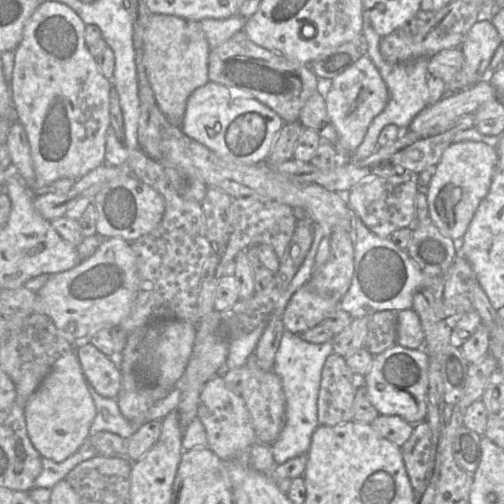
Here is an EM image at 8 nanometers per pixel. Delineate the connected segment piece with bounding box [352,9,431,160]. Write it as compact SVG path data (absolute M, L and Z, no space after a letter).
M363 9L363 28L362 34L368 43L367 55L377 68L389 93L389 100L384 110L376 116L370 124L362 144L352 154L352 160L362 160L372 155L378 148L378 138L382 130L390 124L396 125L401 130L408 130L412 120L427 106L429 91L427 80L429 73L427 70L428 62L431 57L421 57L405 61L401 64L391 65L387 63L380 54L379 44L381 37L372 27L369 15Z

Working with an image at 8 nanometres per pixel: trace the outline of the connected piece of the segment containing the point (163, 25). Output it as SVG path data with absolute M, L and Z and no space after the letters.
M150 15L143 36L143 64L157 105L171 124L180 126L189 96L209 82L210 51L199 21L173 15Z

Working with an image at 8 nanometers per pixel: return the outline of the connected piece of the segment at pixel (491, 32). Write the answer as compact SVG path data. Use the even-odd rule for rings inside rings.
M478 21L460 46L469 68L469 86L482 80L497 48L502 44L496 28L488 21Z

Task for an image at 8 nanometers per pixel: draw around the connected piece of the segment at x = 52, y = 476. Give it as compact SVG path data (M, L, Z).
M94 447L88 450L78 450L61 462L42 457L42 471L35 480L35 488L51 489L57 482L65 479L67 474L79 463L80 460L88 460L97 455Z

